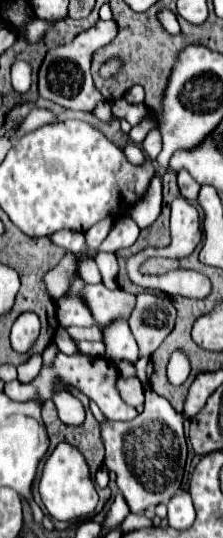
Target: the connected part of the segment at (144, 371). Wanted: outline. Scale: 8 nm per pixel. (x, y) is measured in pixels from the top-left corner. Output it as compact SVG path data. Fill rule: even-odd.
M140 357L138 361L134 363L137 371L137 378L141 381L145 390L151 389L150 382L148 381L152 372L153 364L149 357Z

